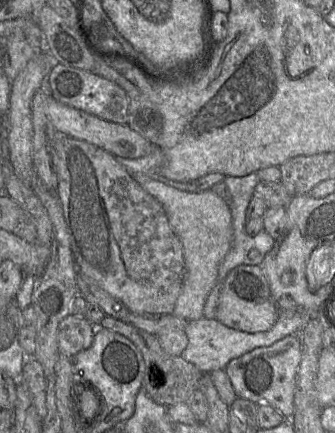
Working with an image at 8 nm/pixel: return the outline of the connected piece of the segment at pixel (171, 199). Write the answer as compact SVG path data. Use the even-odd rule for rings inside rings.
M135 173L132 178L161 203L168 222L181 241L185 265L181 292L173 313L187 321L203 317L207 297L213 289L220 264L230 250L233 239L232 216L228 204L211 189L188 192L171 187L147 175Z

